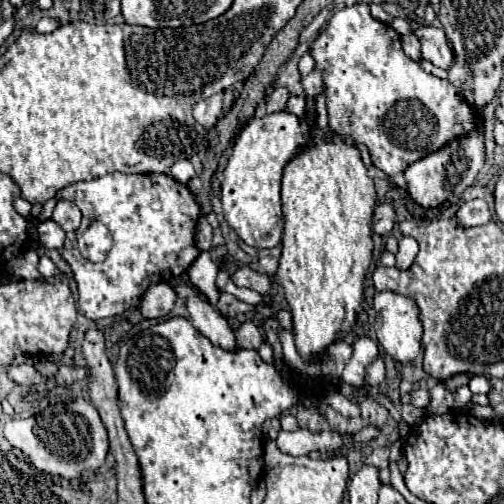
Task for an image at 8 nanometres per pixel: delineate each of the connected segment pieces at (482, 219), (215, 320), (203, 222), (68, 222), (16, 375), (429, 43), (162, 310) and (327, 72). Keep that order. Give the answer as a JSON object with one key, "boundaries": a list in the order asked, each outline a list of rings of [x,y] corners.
{"boundaries":[[[[469,200],[459,206],[455,218],[461,228],[473,228],[473,226],[487,224],[491,220],[491,214],[485,200]]],[[[193,296],[193,298],[187,298],[185,304],[187,304],[187,310],[191,314],[193,326],[203,336],[207,336],[215,346],[221,346],[225,350],[235,350],[237,348],[235,334],[229,328],[227,320],[209,302],[201,300],[199,296]]],[[[200,217],[197,225],[195,241],[202,251],[208,251],[212,246],[213,228],[205,217]]],[[[59,200],[55,210],[53,210],[51,220],[57,222],[65,232],[75,232],[79,228],[79,224],[81,224],[81,212],[73,202]]],[[[21,364],[21,366],[9,366],[7,368],[7,376],[21,386],[31,386],[31,384],[41,384],[45,382],[45,378],[35,370],[35,366],[29,364]]],[[[423,26],[415,34],[421,42],[421,50],[423,50],[425,60],[429,60],[435,66],[445,68],[445,70],[453,64],[453,48],[449,46],[449,38],[445,38],[443,28]]],[[[159,282],[159,284],[153,284],[149,286],[149,290],[145,292],[143,300],[141,300],[141,314],[143,318],[163,318],[171,312],[173,304],[175,304],[175,290],[165,284],[165,282]]],[[[365,2],[335,12],[327,28],[311,44],[309,52],[315,58],[315,68],[321,72],[327,88],[329,130],[341,138],[351,136],[355,142],[363,142],[369,148],[371,162],[387,176],[405,172],[409,164],[441,150],[441,146],[447,146],[455,138],[463,138],[473,130],[479,134],[483,132],[483,108],[471,106],[461,98],[457,86],[427,74],[421,64],[405,56],[399,34],[389,24],[375,20]]]]}

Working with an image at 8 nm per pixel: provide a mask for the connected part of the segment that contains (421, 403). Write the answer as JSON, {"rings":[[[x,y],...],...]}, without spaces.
{"rings":[[[417,388],[411,392],[411,404],[417,406],[417,408],[427,408],[427,404],[431,402],[431,396],[429,396],[429,390],[425,388]]]}

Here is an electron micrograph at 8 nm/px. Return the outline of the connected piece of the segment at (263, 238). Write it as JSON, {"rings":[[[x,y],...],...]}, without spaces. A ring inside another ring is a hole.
{"rings":[[[275,112],[265,118],[253,118],[235,140],[233,152],[227,160],[227,168],[223,170],[223,186],[221,186],[221,202],[223,202],[223,214],[227,224],[237,232],[237,236],[253,246],[253,248],[273,248],[281,244],[283,234],[283,214],[281,214],[281,178],[283,168],[289,160],[293,160],[303,148],[311,144],[311,126],[305,124],[301,118],[297,118],[291,112]]]}

